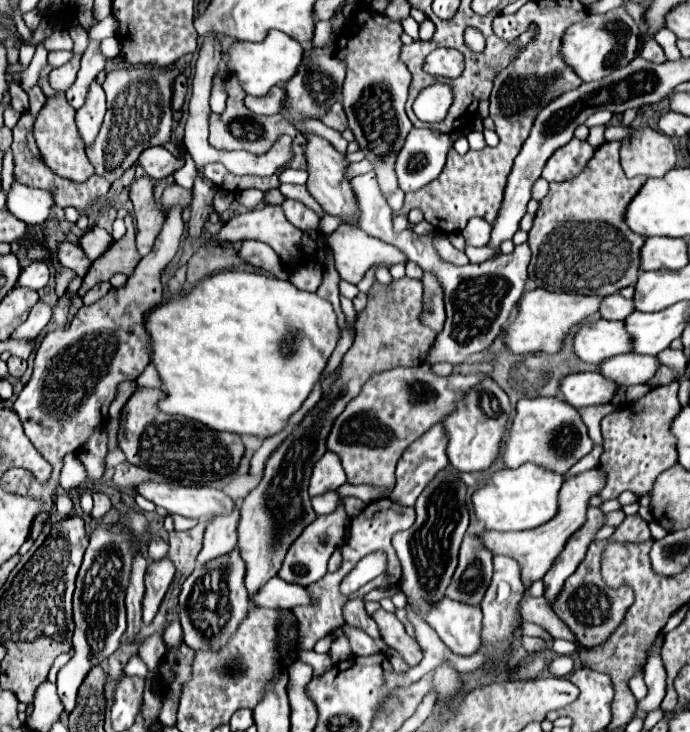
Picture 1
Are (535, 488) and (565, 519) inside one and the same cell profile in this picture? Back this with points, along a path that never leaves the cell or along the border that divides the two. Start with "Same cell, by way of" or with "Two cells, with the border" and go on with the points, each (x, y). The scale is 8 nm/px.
Two cells, with the border (483, 529), (498, 532), (524, 531), (547, 524), (558, 513), (558, 496), (565, 481)

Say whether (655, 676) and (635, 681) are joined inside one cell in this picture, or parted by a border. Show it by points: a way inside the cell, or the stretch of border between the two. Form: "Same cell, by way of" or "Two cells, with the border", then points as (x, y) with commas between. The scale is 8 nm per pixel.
Two cells, with the border (637, 701), (640, 701), (642, 700), (642, 698), (645, 698), (648, 693), (648, 689), (644, 680), (644, 673), (642, 670)

